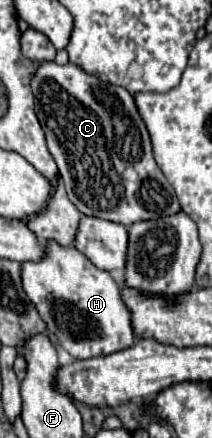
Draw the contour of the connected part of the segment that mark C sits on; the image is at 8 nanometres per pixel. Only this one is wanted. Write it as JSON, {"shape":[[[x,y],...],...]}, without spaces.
{"shape":[[[46,61],[32,77],[32,93],[36,97],[36,115],[46,133],[48,149],[64,179],[68,199],[80,213],[130,227],[138,221],[150,221],[182,211],[174,187],[154,161],[146,125],[138,115],[134,97],[126,89],[102,83],[72,63],[56,65],[54,61]]]}

